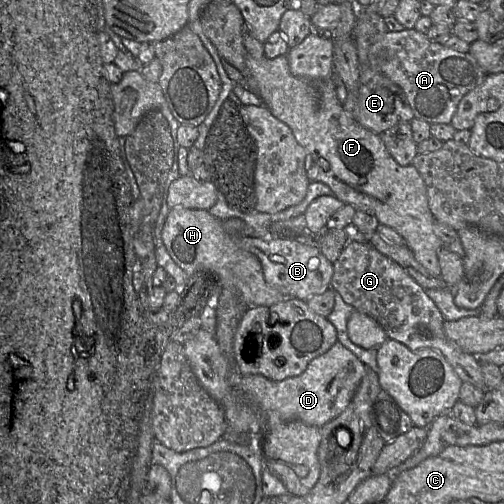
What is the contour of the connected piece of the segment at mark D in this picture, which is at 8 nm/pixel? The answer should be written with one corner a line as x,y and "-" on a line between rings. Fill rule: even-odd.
200,328
196,335
183,344
189,366
203,389
221,406
231,429
259,435
269,418
280,421
300,421
310,426
320,427
341,414
353,398
366,370
359,358
337,341
326,353
314,358
298,376
273,381
262,375
242,375
232,360
224,356
213,334

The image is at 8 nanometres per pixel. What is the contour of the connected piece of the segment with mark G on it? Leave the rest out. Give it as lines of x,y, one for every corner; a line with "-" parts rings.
350,240
333,263
331,288
355,310
364,313
385,330
388,338
411,350
432,348
439,351
463,382
486,390
480,363
449,340
443,330
443,315
419,285
401,266
380,253
369,242

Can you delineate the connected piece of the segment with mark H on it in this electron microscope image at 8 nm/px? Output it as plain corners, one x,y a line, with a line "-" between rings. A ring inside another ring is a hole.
184,207
171,208
170,211
168,212
165,224
162,229
162,240
168,253
170,254
172,259
175,261
175,263
179,265
185,271
188,277
196,273
212,273
215,276
215,279
218,282
218,286
221,289
227,289
233,292
234,294
236,294
246,304
247,307
257,307
257,306
270,307
274,304
277,304
285,300
286,298
294,298
294,297
285,297
279,291
277,291
276,289
268,285
268,283
266,282
264,278
262,265
259,258
255,254
251,253
248,250
245,250
244,248
240,247
236,243
239,239
243,237
251,237
251,236
255,236
255,231
250,226
248,226
243,220
239,218
230,218
230,219
222,221
222,220
217,219
213,215
211,215
208,210
189,209
189,208
184,208

